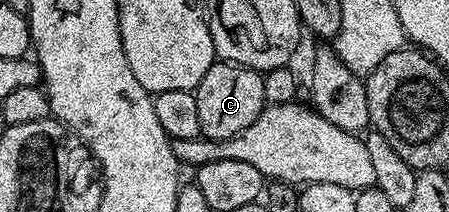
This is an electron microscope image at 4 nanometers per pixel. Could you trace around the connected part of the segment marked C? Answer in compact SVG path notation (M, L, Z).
M221 59L215 60L214 65L208 67L208 75L200 79L192 92L196 99L196 111L200 115L202 137L208 140L222 141L240 135L267 106L262 73Z

